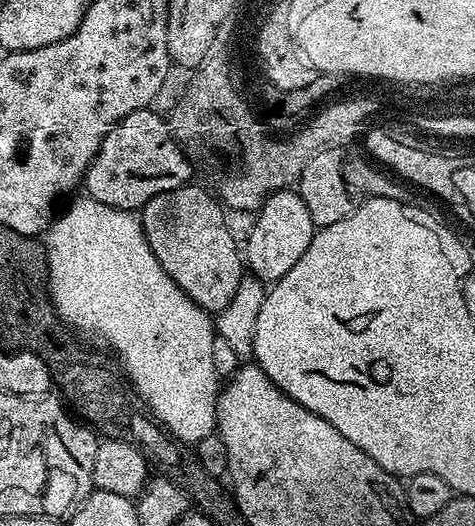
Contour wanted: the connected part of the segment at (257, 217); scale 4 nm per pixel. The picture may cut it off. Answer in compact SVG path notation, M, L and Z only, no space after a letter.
M297 189L278 190L269 194L261 208L253 215L254 223L250 226L250 235L244 242L244 262L252 269L253 277L264 284L279 282L286 275L288 268L304 256L308 244L313 240L316 227L312 216L308 216L308 208L304 208L304 200Z

